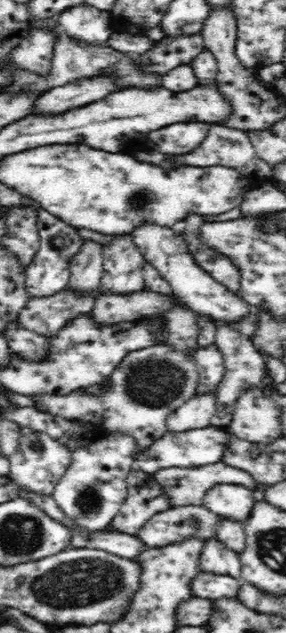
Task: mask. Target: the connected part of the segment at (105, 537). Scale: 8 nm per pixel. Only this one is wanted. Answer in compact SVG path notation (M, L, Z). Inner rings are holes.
M109 529L107 532L98 531L91 534L91 544L99 550L128 559L147 549L147 545L141 543L141 540L137 539L135 535L127 535Z

